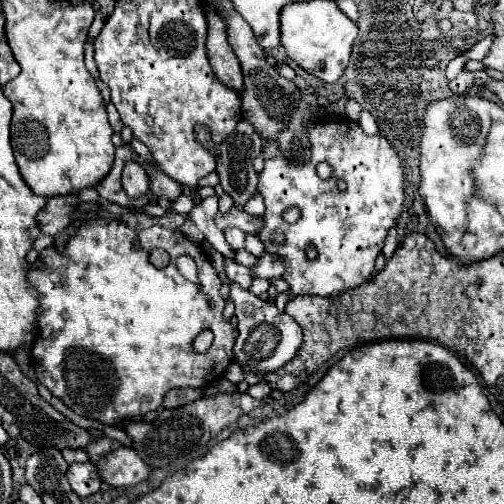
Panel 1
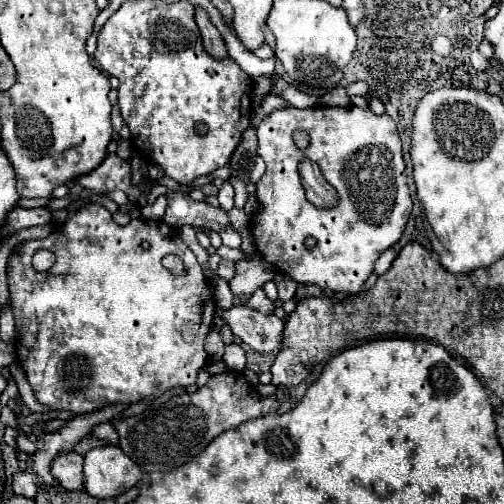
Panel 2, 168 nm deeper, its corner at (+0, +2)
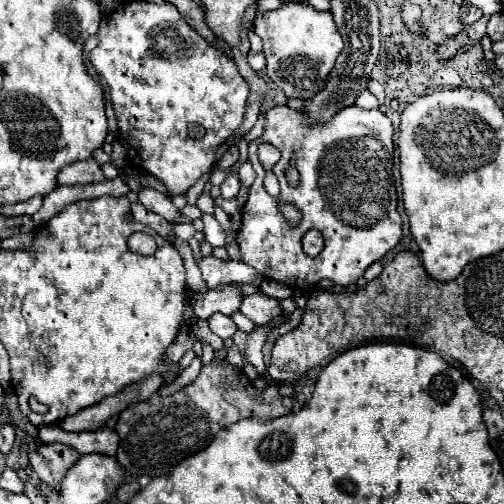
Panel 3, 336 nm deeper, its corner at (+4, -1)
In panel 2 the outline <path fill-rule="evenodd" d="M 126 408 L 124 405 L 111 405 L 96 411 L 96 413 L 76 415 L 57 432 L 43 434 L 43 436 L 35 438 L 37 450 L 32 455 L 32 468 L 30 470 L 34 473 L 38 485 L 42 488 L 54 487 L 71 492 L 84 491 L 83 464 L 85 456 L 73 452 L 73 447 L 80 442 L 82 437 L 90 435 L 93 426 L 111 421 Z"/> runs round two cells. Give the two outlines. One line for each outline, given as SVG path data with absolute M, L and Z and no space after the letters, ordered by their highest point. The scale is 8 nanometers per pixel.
M111 405L96 411L96 413L76 415L57 432L43 434L43 436L35 438L37 450L32 455L30 470L34 473L38 485L42 488L61 489L60 483L50 472L50 467L52 467L56 456L71 452L82 437L90 435L93 426L111 421L126 408L124 405Z
M73 451L56 456L50 472L60 483L61 489L71 492L84 491L84 458L85 456Z

